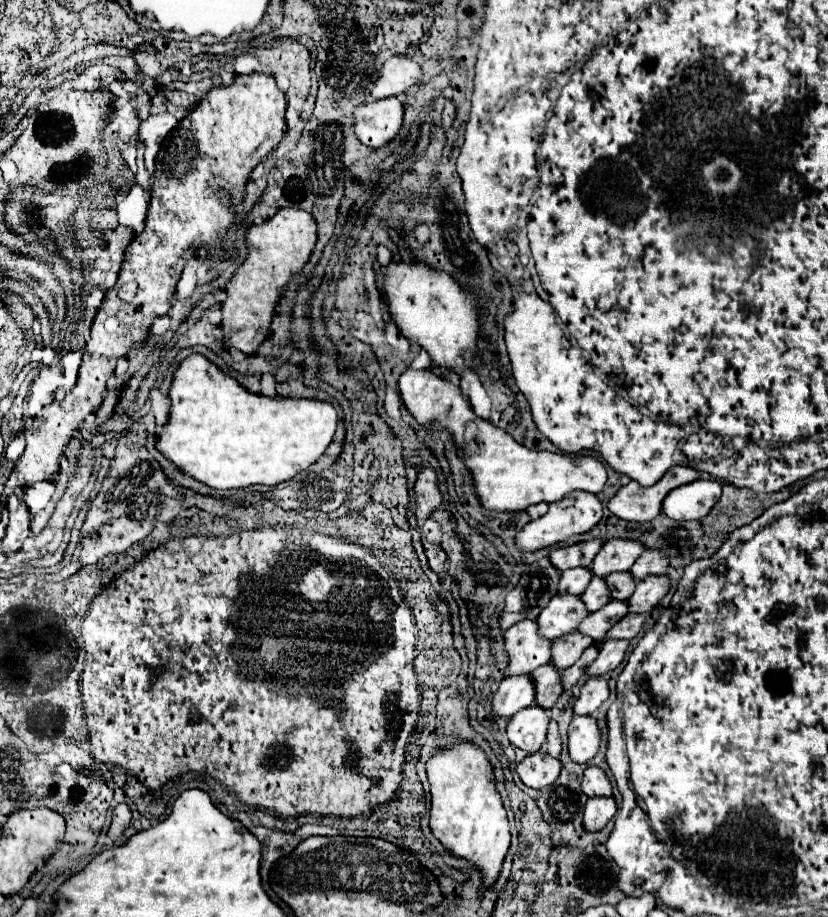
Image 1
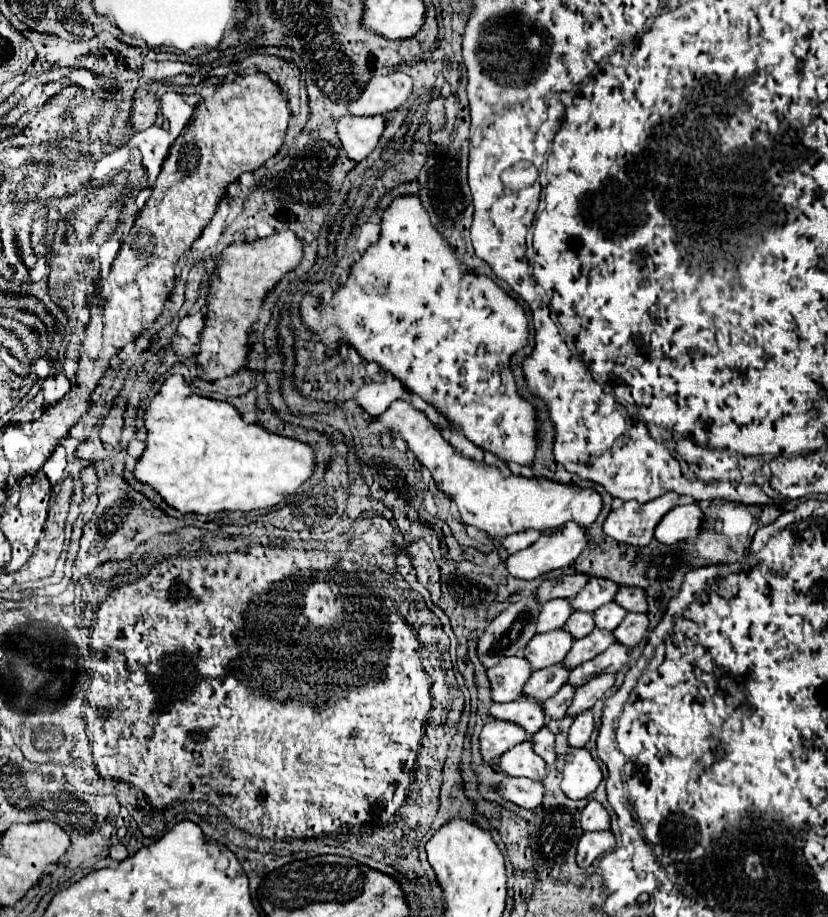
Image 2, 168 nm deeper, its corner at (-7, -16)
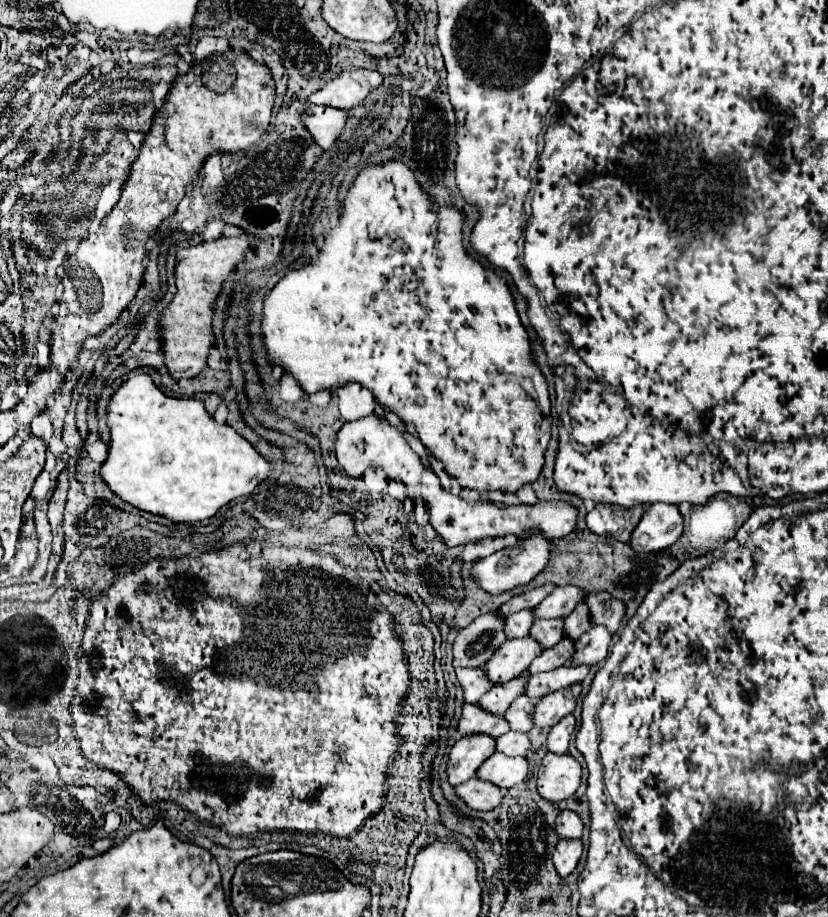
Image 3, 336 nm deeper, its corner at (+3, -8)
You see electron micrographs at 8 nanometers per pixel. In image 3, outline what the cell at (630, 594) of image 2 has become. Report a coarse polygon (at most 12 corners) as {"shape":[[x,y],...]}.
{"shape":[[608,594],[584,600],[592,624],[618,632],[624,604]]}

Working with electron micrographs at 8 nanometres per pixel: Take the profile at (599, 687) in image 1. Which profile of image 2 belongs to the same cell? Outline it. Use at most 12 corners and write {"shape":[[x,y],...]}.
{"shape":[[592,710],[580,712],[570,726],[568,744],[586,746],[594,730]]}

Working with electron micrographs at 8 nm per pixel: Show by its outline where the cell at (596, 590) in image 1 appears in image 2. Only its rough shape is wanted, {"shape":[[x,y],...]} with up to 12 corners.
{"shape":[[574,612],[564,626],[574,638],[594,628],[594,612]]}

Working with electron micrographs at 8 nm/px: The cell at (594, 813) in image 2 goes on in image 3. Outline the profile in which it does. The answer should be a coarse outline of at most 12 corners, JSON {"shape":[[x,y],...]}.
{"shape":[[570,812],[556,816],[554,832],[560,840],[580,838],[584,824]]}

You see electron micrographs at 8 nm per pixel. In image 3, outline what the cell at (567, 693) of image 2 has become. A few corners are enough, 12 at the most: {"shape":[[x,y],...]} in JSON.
{"shape":[[518,696],[502,716],[510,730],[526,734],[534,702]]}

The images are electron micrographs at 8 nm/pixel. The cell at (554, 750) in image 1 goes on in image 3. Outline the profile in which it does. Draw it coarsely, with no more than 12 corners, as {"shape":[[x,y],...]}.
{"shape":[[506,732],[496,740],[496,752],[526,756],[528,736]]}

